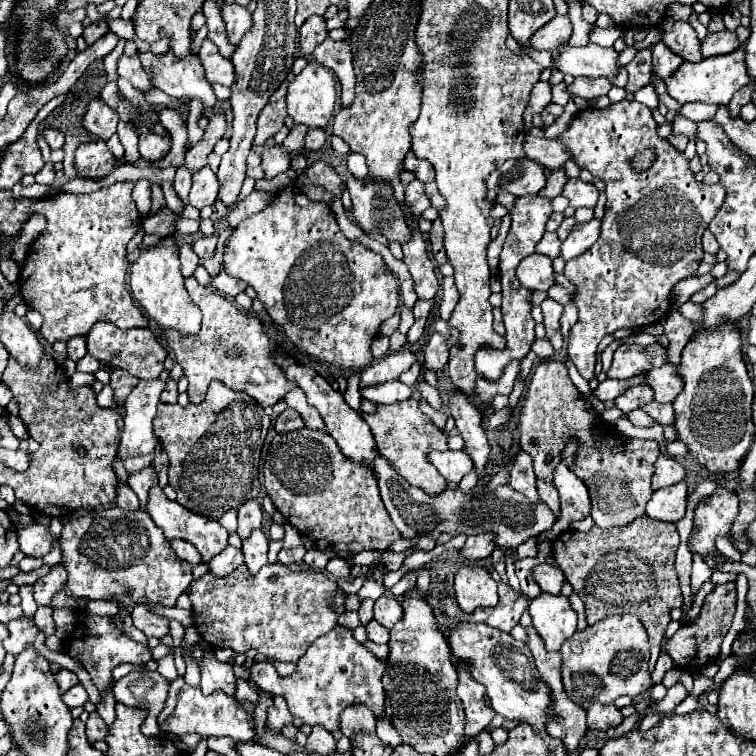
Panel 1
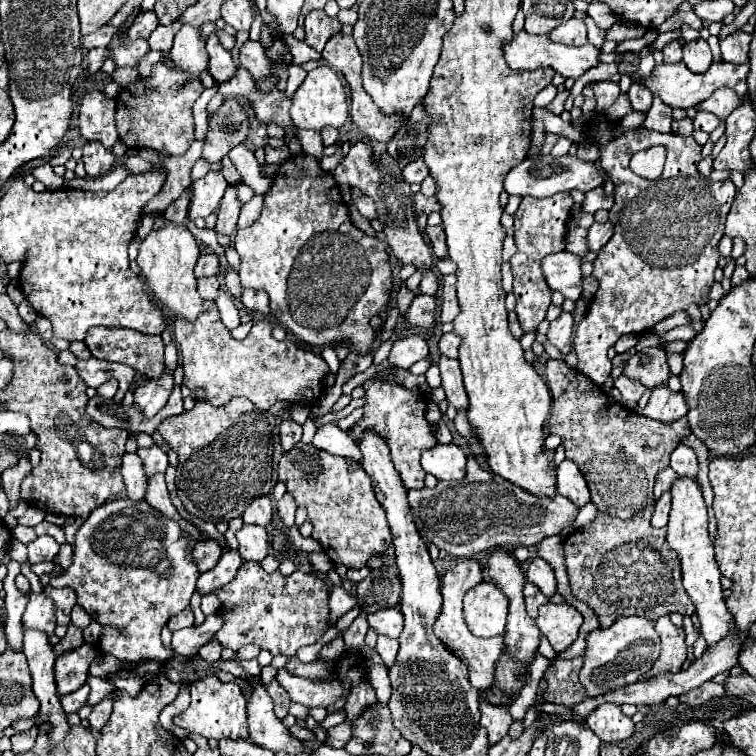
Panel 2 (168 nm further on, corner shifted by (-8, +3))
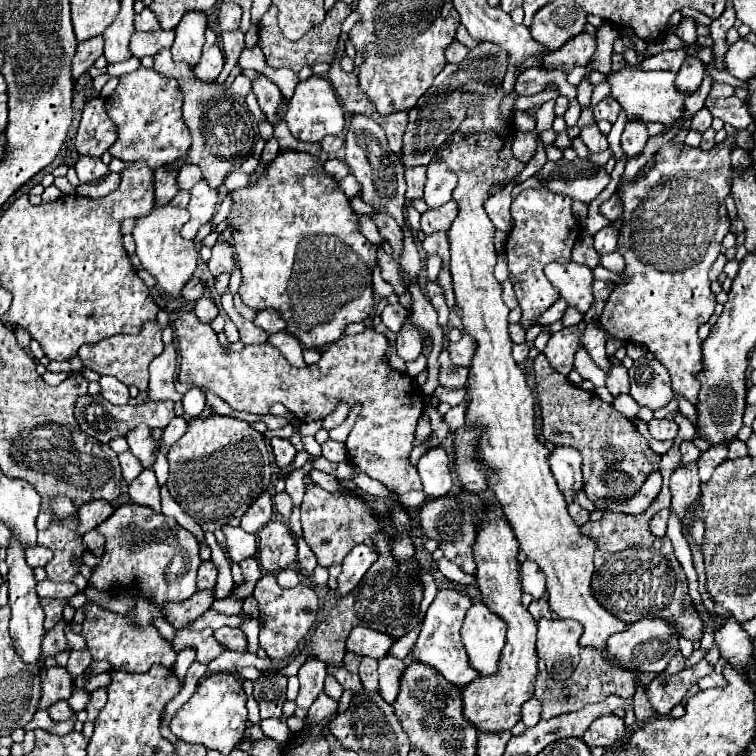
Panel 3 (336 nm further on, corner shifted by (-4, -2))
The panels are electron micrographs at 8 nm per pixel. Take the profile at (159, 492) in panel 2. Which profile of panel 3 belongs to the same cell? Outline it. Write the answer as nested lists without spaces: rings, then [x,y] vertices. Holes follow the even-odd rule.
[[[142,470],[140,476],[130,484],[130,498],[142,506],[150,506],[156,514],[160,514],[160,484],[156,480],[154,470]]]

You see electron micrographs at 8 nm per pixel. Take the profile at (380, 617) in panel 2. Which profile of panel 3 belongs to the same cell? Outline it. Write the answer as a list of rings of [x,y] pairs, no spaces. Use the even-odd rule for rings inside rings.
[[[358,626],[350,632],[346,640],[346,650],[356,652],[360,656],[372,656],[382,658],[388,654],[388,650],[394,646],[394,638],[376,630],[370,630],[366,626]]]

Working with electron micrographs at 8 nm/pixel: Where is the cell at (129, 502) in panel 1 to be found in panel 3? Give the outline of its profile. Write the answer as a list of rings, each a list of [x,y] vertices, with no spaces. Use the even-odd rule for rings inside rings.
[[[130,452],[118,454],[118,460],[120,460],[120,464],[122,464],[122,476],[124,476],[124,480],[130,484],[130,482],[142,472],[142,464],[140,464],[138,458],[134,458],[134,454],[130,454]]]

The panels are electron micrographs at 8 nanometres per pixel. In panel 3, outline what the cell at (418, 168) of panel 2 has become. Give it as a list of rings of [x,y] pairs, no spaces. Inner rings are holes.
[[[414,166],[414,168],[406,168],[406,198],[422,198],[422,188],[426,182],[426,166]]]

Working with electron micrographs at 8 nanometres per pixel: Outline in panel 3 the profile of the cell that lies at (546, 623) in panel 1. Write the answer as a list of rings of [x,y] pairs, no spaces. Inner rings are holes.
[[[538,620],[536,652],[546,662],[546,670],[554,680],[568,678],[578,666],[580,634],[582,626],[574,620]]]

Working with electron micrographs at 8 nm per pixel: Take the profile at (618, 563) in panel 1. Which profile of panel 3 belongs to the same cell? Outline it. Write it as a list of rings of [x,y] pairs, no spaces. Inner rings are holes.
[[[680,411],[674,421],[678,424],[678,434],[674,439],[674,446],[660,460],[660,474],[664,478],[664,484],[656,500],[650,504],[650,508],[642,514],[618,514],[604,510],[604,516],[600,520],[586,522],[580,530],[582,534],[588,534],[596,542],[596,552],[594,552],[596,570],[592,578],[592,590],[602,608],[606,608],[616,618],[622,618],[626,624],[650,616],[662,618],[670,622],[670,626],[674,626],[682,636],[694,642],[702,638],[704,626],[696,616],[694,604],[688,596],[688,580],[684,568],[674,556],[670,538],[668,536],[658,538],[648,530],[652,516],[662,508],[670,508],[668,480],[680,462],[678,446],[685,439],[692,440],[696,433],[692,423]]]

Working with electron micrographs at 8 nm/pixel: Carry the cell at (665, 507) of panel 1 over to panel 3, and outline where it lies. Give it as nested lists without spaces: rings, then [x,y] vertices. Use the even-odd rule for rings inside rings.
[[[662,508],[650,522],[650,532],[656,536],[664,536],[666,534],[666,522],[670,516],[670,508]]]

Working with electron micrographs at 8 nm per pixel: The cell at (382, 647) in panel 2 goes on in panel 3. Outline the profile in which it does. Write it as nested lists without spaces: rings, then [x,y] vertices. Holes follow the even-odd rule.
[[[386,654],[378,660],[378,674],[380,674],[380,694],[382,698],[392,704],[398,694],[400,674],[404,670],[404,662],[392,654]]]

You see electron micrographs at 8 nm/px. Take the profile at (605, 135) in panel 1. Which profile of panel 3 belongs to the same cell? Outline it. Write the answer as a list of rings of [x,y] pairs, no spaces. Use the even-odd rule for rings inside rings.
[[[740,130],[734,136],[726,136],[722,144],[716,144],[708,152],[702,148],[668,142],[656,152],[654,166],[648,172],[642,172],[640,178],[620,184],[616,192],[624,206],[618,252],[622,254],[626,268],[620,274],[622,282],[616,282],[610,292],[598,324],[610,338],[644,344],[666,366],[674,392],[686,396],[692,404],[696,404],[700,390],[694,374],[702,370],[702,340],[698,338],[698,326],[708,322],[716,306],[716,296],[710,290],[708,270],[722,250],[722,238],[730,230],[724,198],[730,192],[730,150],[734,146],[752,150],[752,134],[748,130]]]

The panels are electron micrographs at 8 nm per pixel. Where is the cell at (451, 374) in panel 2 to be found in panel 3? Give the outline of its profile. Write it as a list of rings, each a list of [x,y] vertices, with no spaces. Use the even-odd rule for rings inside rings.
[[[442,350],[440,358],[440,386],[446,386],[446,388],[464,388],[466,386],[466,380],[468,380],[468,370],[462,368],[462,366],[454,366],[448,358],[448,352]]]

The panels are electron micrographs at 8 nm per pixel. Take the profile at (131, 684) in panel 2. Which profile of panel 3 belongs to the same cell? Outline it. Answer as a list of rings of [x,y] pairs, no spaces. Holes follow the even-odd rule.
[[[83,689],[74,690],[72,696],[68,700],[72,710],[74,713],[78,713],[79,711],[85,709],[86,705],[90,701],[91,693],[84,691]]]

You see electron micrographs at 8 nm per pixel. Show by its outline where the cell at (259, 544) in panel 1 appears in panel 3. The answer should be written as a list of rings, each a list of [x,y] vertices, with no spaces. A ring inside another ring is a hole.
[[[224,526],[222,532],[226,536],[226,554],[232,562],[242,562],[258,554],[254,534],[248,534],[242,528],[232,528],[232,526]]]

